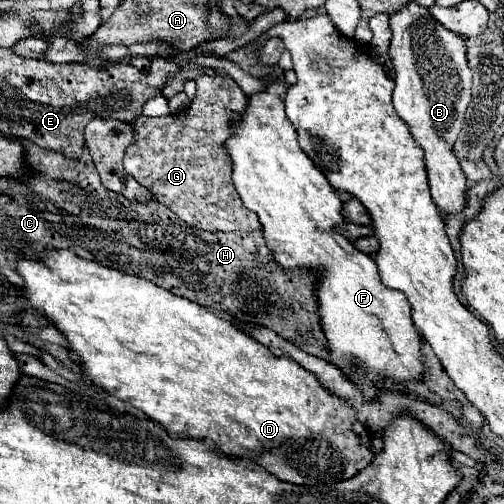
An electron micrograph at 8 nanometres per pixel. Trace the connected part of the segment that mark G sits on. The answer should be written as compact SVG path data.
M202 76L202 78L198 78L196 86L198 86L196 98L194 98L194 100L190 102L190 106L188 106L186 110L182 110L180 114L168 114L168 116L160 116L160 118L146 118L146 116L142 116L142 122L132 122L134 132L136 132L136 144L134 144L134 146L130 146L130 148L126 150L126 154L124 154L124 170L126 170L130 176L134 176L134 178L136 178L142 186L146 186L148 190L152 190L152 192L154 192L154 196L156 196L156 200L158 200L160 204L168 206L174 214L178 214L178 216L180 216L186 224L190 224L190 226L194 226L194 228L208 230L208 232L260 230L258 216L256 216L254 212L250 212L250 210L242 204L242 200L240 200L240 196L238 196L238 192L236 192L236 188L234 188L234 184L232 184L232 178L230 178L230 174L232 174L232 160L230 160L228 152L224 150L226 140L234 134L234 122L236 122L236 118L238 118L238 116L242 116L242 112L244 112L244 110L246 110L246 106L248 106L248 98L244 96L244 92L238 88L238 84L236 84L230 76L216 76L216 78L206 78L206 76Z

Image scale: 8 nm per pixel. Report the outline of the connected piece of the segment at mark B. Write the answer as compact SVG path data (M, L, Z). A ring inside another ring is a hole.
M408 2L390 14L392 44L390 58L396 70L394 108L406 120L418 146L424 148L424 162L430 182L432 202L444 214L458 214L466 206L466 176L452 154L452 146L462 130L464 112L470 104L472 72L466 62L464 40L434 20L428 8Z

